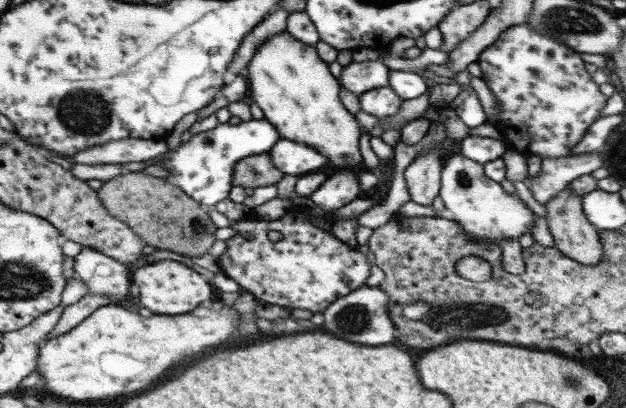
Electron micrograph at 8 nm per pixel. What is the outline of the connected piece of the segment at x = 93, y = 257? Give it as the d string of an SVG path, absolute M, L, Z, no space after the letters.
M85 246L75 262L76 274L87 284L91 294L111 297L114 302L127 296L132 267Z

